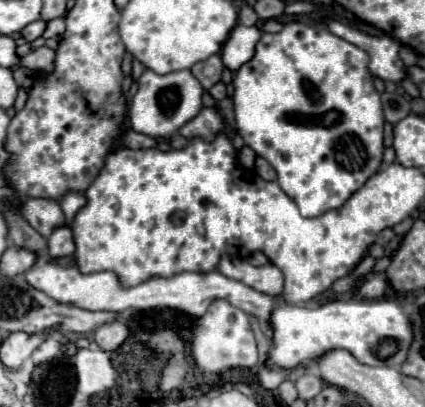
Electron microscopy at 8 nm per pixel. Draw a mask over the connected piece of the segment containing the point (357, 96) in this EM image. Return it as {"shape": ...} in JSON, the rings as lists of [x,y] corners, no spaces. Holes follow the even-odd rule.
{"shape":[[[291,22],[291,24],[285,24],[281,32],[277,34],[263,34],[259,44],[257,44],[257,50],[255,50],[255,56],[253,60],[249,60],[247,64],[243,64],[237,72],[237,84],[233,82],[233,88],[235,88],[235,94],[233,94],[233,104],[235,104],[235,96],[237,96],[237,130],[239,134],[243,136],[245,144],[249,148],[253,148],[257,152],[257,156],[263,156],[271,162],[271,166],[275,168],[277,172],[277,182],[279,186],[283,188],[283,192],[295,200],[295,204],[299,206],[299,212],[307,218],[313,218],[313,216],[319,216],[331,208],[339,208],[355,190],[359,190],[359,186],[363,186],[363,182],[367,182],[367,178],[371,174],[377,172],[377,168],[381,166],[381,158],[383,158],[383,110],[381,110],[381,100],[379,100],[379,92],[373,88],[373,76],[369,74],[367,70],[367,54],[363,50],[359,50],[357,46],[333,36],[331,32],[319,28],[319,26],[307,26],[307,24],[301,24],[301,22]],[[295,92],[335,92],[335,96],[327,98],[327,100],[315,100],[315,102],[303,102],[303,100],[297,100],[297,98],[291,98]]]}

